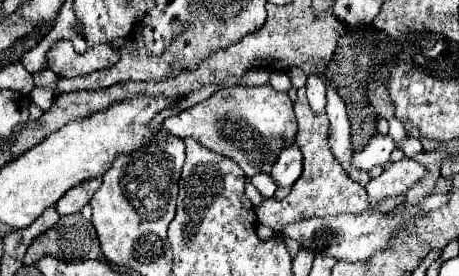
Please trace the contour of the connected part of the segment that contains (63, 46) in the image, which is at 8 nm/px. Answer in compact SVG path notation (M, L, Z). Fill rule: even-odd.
M69 40L55 42L47 52L47 68L51 68L61 78L85 76L103 68L113 66L119 60L119 48L111 44L99 44L77 54Z

